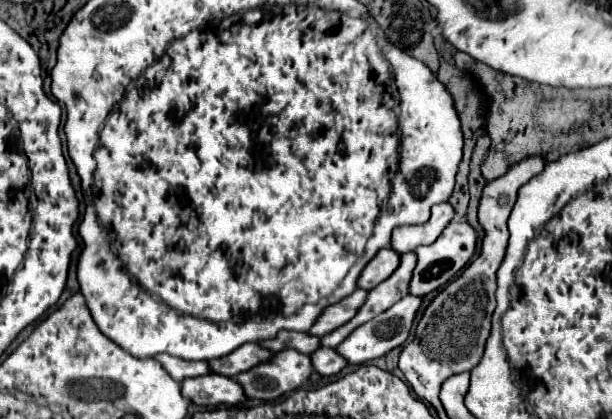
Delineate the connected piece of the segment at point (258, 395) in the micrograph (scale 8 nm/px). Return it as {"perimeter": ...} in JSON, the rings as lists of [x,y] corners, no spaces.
{"perimeter":[[[292,349],[274,353],[272,359],[240,373],[236,381],[248,399],[274,401],[282,395],[296,391],[312,373],[310,357]]]}

